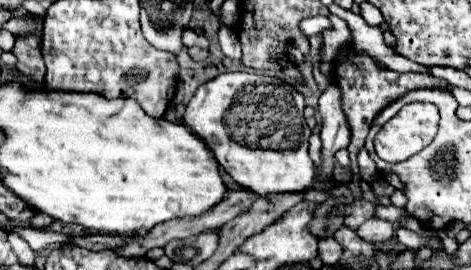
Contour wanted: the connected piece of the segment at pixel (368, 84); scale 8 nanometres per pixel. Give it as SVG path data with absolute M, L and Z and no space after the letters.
M345 46L339 50L337 58L333 60L333 80L335 84L341 88L341 106L343 112L347 116L349 128L351 128L351 144L349 144L349 152L351 152L351 180L347 182L349 190L353 192L355 200L361 198L361 174L359 174L359 166L357 166L357 154L361 150L363 138L369 132L369 122L373 122L373 118L385 108L389 106L395 98L401 98L403 94L407 94L409 90L419 90L419 88L441 88L445 90L449 84L443 78L435 78L431 74L419 74L419 72L409 72L409 74L399 74L387 68L381 68L367 52L359 52L353 46Z

